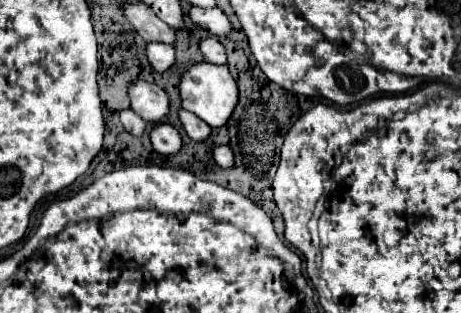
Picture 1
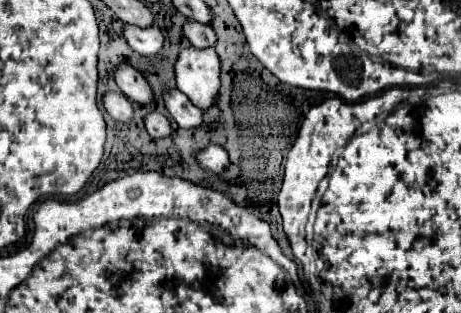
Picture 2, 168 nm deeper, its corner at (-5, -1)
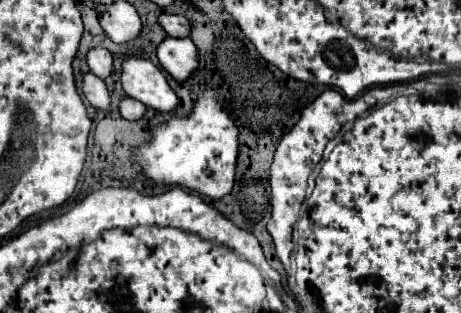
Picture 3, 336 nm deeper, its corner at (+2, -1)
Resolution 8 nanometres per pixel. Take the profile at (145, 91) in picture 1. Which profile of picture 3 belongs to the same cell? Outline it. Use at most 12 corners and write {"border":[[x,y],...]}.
{"border":[[90,48],[86,62],[92,74],[106,78],[112,72],[112,54]]}

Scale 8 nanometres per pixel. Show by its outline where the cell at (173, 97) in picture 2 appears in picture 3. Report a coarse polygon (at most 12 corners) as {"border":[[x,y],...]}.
{"border":[[126,58],[120,82],[130,98],[158,112],[178,104],[150,60]]}

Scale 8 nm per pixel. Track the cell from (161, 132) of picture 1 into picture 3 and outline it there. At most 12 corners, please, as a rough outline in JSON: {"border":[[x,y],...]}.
{"border":[[130,96],[122,98],[122,118],[140,120],[146,106]]}

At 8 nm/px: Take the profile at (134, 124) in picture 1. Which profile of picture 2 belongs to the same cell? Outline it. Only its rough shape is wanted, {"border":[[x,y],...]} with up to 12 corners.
{"border":[[103,94],[103,106],[117,122],[133,120],[133,106],[123,94]]}

